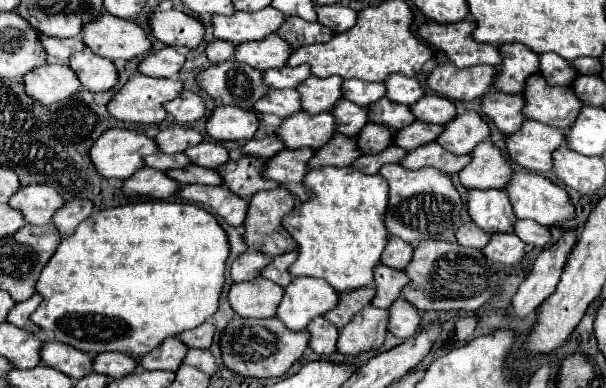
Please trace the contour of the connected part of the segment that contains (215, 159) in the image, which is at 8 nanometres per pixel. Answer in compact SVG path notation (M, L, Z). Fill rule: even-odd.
M203 142L203 144L191 146L185 154L193 164L203 168L219 168L229 160L229 152L217 142Z

